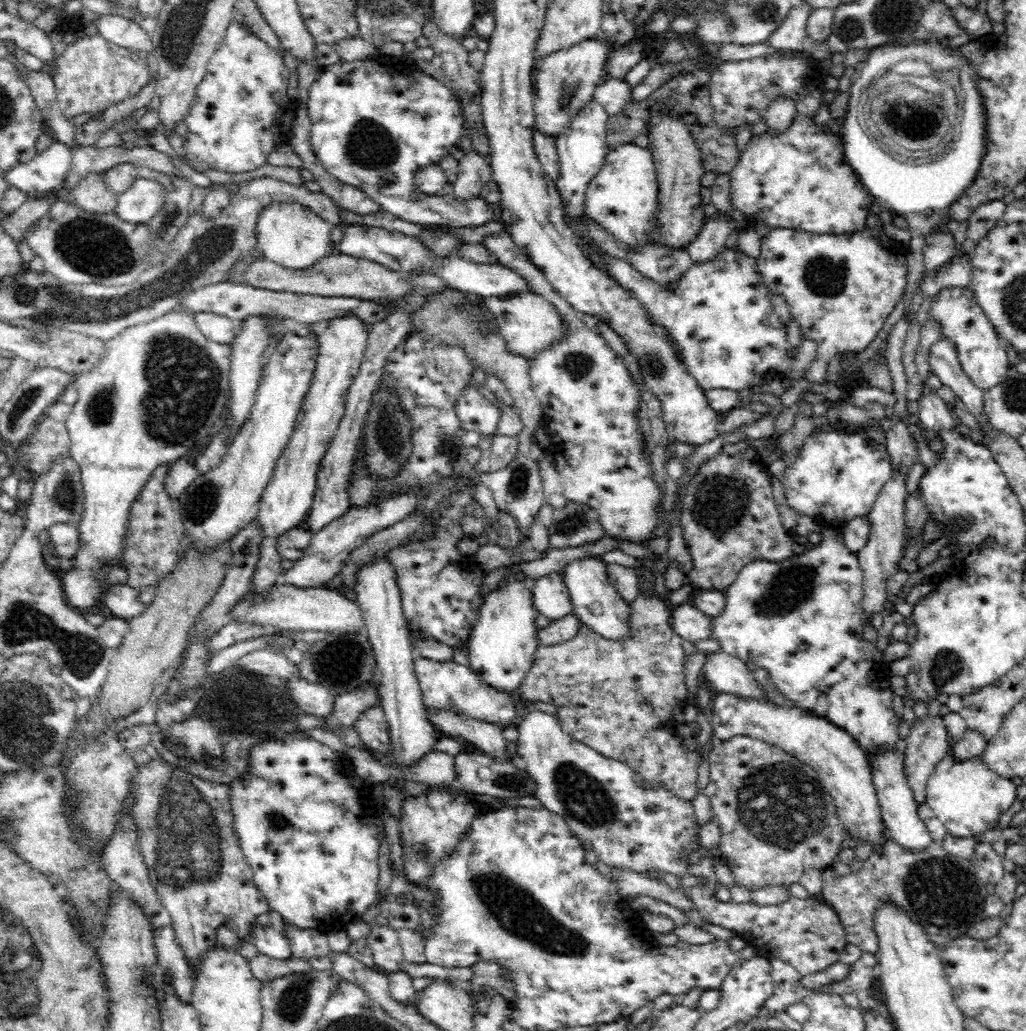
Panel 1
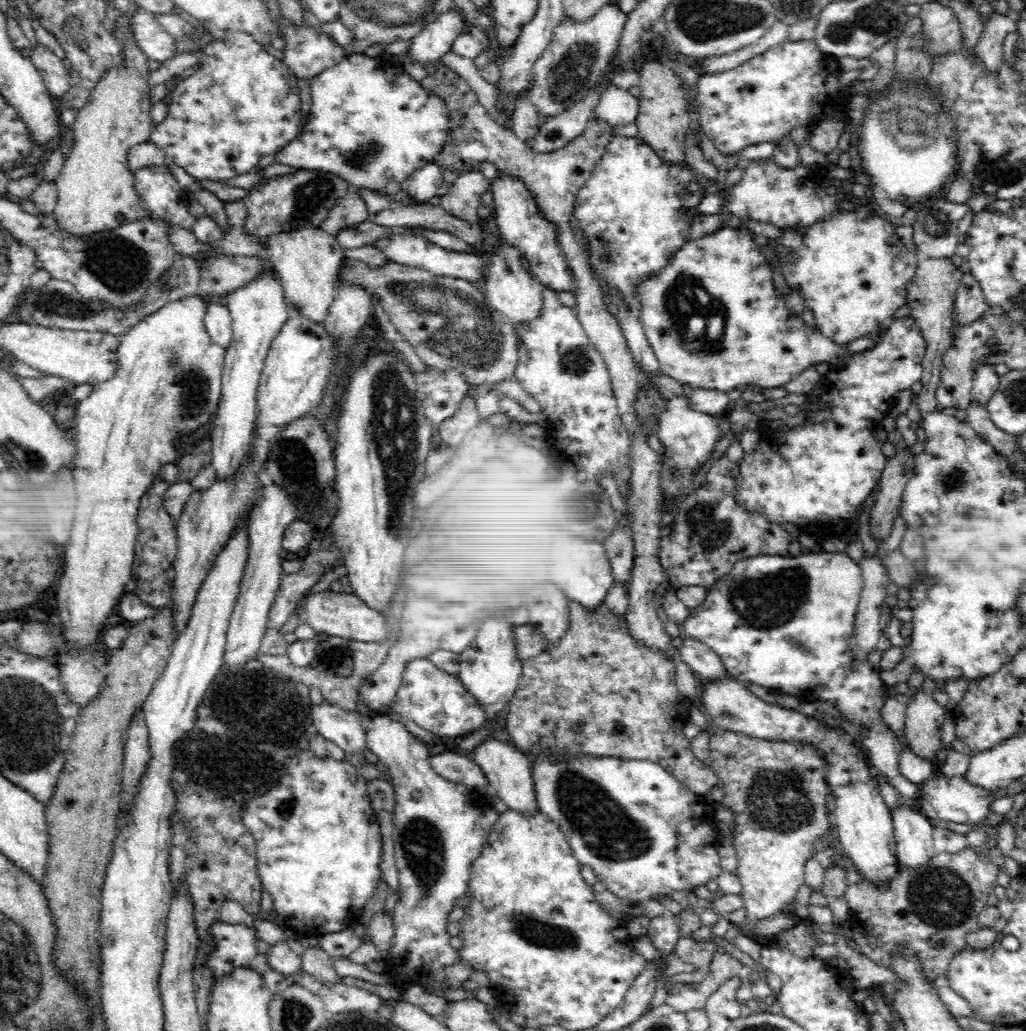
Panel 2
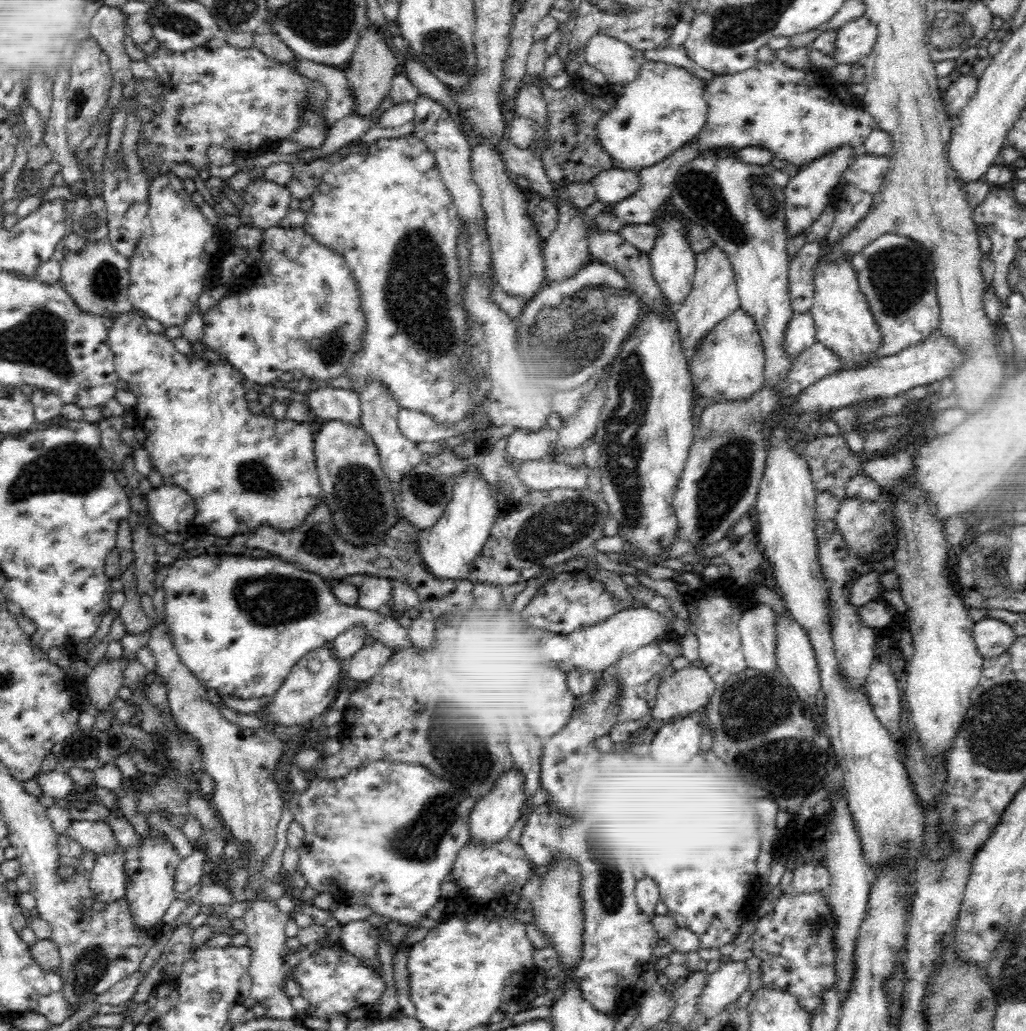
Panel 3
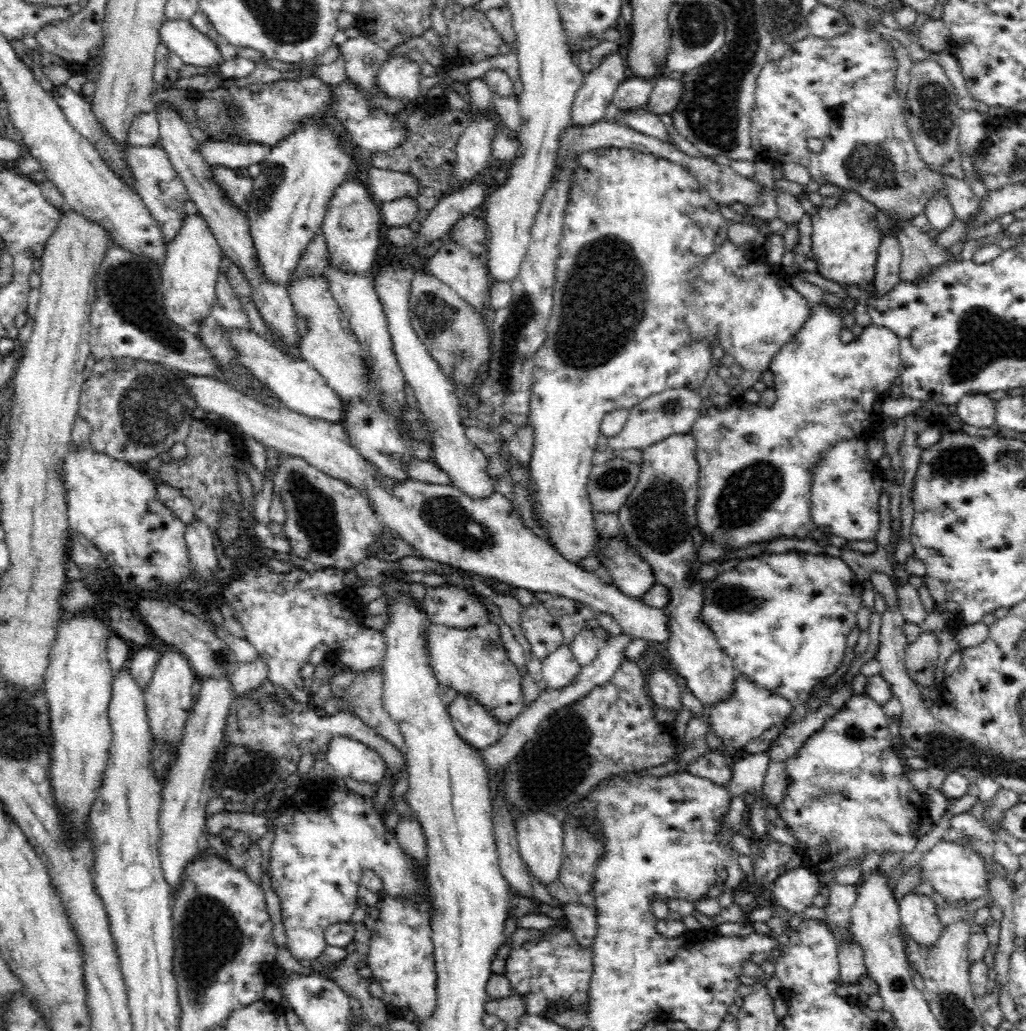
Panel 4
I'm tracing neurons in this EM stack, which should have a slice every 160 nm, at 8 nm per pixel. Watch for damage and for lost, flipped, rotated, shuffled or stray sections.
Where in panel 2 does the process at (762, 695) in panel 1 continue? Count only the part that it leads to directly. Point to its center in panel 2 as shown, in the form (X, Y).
(707, 664)

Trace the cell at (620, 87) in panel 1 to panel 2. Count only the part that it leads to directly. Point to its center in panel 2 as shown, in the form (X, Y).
(617, 107)

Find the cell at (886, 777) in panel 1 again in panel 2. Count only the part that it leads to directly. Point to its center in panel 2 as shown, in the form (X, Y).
(914, 832)

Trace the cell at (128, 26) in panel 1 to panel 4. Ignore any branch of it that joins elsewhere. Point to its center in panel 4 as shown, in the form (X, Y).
(196, 49)

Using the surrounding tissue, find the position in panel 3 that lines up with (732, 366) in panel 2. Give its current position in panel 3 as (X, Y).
(293, 366)

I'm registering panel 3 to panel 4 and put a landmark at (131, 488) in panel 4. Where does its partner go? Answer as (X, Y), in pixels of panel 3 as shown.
(894, 488)

